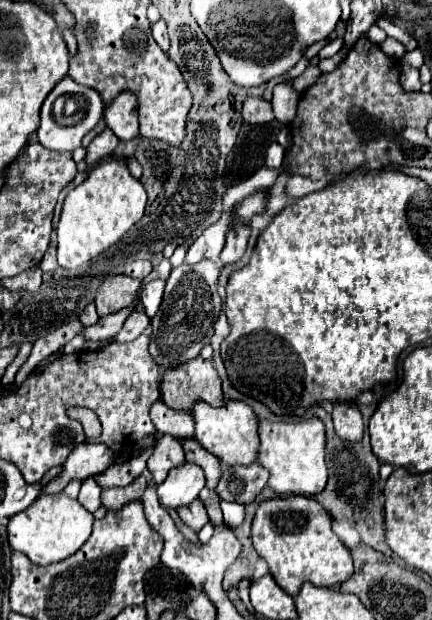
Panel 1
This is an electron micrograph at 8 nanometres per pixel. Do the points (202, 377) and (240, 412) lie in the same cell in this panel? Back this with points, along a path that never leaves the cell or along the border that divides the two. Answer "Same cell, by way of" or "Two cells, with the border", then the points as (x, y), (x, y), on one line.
Two cells, with the border (191, 412), (193, 403), (196, 403), (197, 399), (203, 399), (204, 402), (215, 407), (220, 407), (225, 399)

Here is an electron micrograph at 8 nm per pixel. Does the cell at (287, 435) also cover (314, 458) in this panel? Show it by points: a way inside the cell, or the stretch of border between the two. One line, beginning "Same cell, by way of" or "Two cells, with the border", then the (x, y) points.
Same cell, by way of (297, 450)

